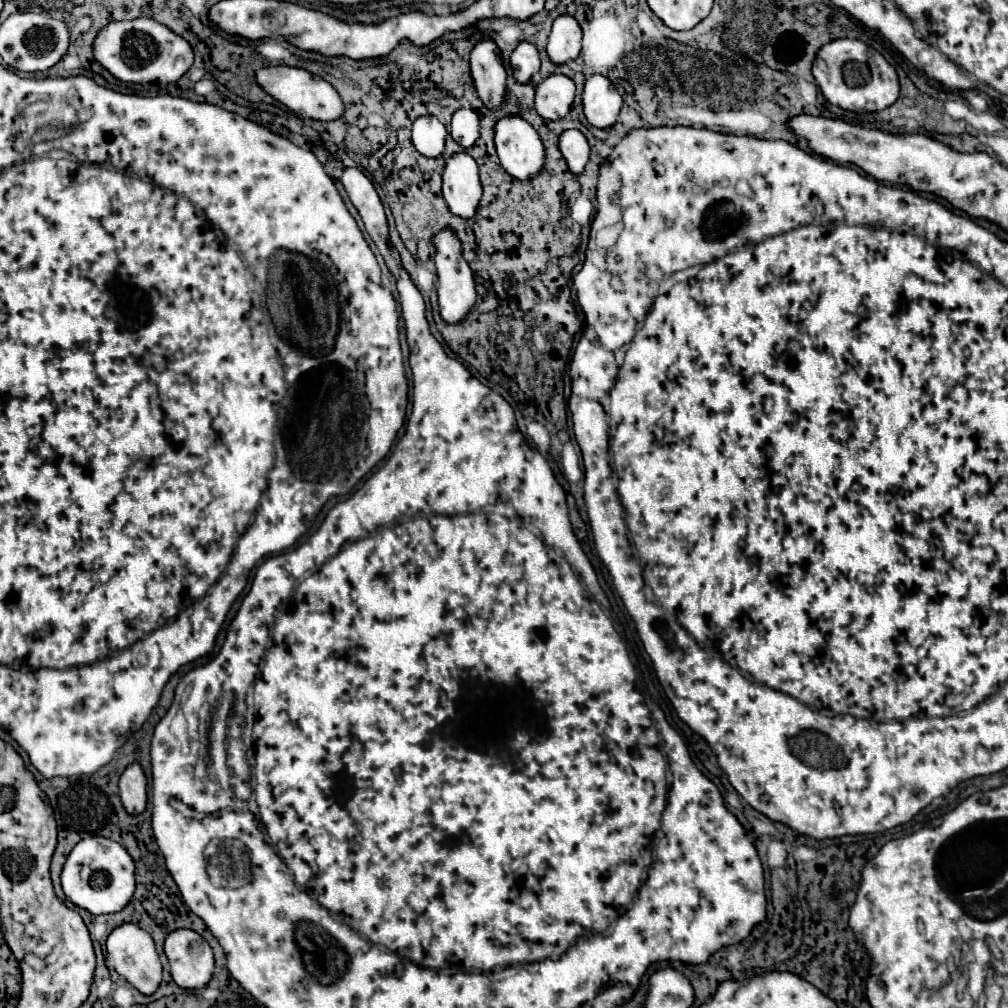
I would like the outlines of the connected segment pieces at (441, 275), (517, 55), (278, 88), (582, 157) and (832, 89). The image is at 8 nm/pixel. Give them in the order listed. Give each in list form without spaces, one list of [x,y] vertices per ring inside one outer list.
[[[440,231],[440,235],[436,235],[436,239],[432,239],[432,243],[436,245],[436,269],[438,269],[438,305],[440,305],[440,315],[446,323],[454,325],[460,323],[474,307],[476,303],[476,283],[474,283],[474,275],[468,267],[468,263],[462,257],[460,251],[460,241],[456,239],[456,235],[452,235],[452,231]]]
[[[522,41],[514,49],[514,53],[510,57],[510,65],[512,65],[512,71],[514,71],[514,79],[518,83],[530,83],[532,77],[540,71],[538,49],[532,43]]]
[[[286,65],[264,67],[264,69],[256,71],[256,81],[266,93],[270,93],[274,99],[284,103],[296,115],[304,115],[304,117],[316,119],[316,121],[336,121],[344,115],[344,103],[342,103],[338,91],[328,81],[314,77],[306,69],[286,67]]]
[[[568,129],[560,135],[558,147],[562,151],[562,157],[566,159],[570,173],[580,175],[590,159],[590,145],[586,137],[578,129]]]
[[[836,39],[826,43],[814,59],[812,75],[828,103],[854,111],[874,113],[890,107],[898,99],[898,75],[894,67],[872,47],[858,39]]]

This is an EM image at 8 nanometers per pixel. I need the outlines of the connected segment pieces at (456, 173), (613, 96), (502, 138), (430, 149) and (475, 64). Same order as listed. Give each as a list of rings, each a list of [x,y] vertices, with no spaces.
[[[456,153],[446,161],[442,195],[450,211],[462,219],[472,219],[482,197],[476,161],[466,153]]]
[[[592,75],[586,79],[582,103],[584,115],[592,127],[610,129],[616,123],[624,101],[616,87],[612,87],[610,79],[604,75]]]
[[[520,117],[496,123],[496,149],[500,165],[518,181],[534,179],[546,165],[546,151],[538,131]]]
[[[418,117],[412,125],[412,143],[418,149],[418,153],[438,159],[444,153],[444,141],[446,141],[446,127],[436,117]]]
[[[480,41],[470,55],[472,77],[486,109],[500,109],[506,99],[506,71],[494,41]]]

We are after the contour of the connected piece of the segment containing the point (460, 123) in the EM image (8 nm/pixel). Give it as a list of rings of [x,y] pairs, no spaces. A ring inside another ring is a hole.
[[[460,109],[452,115],[452,125],[450,125],[450,135],[452,139],[462,145],[464,149],[470,149],[478,137],[480,137],[480,119],[474,109]]]

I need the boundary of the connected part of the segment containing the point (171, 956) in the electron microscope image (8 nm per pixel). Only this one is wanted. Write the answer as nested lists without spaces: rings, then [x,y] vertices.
[[[176,929],[166,937],[164,951],[170,963],[172,979],[182,989],[200,989],[208,985],[214,971],[210,945],[190,929]]]

